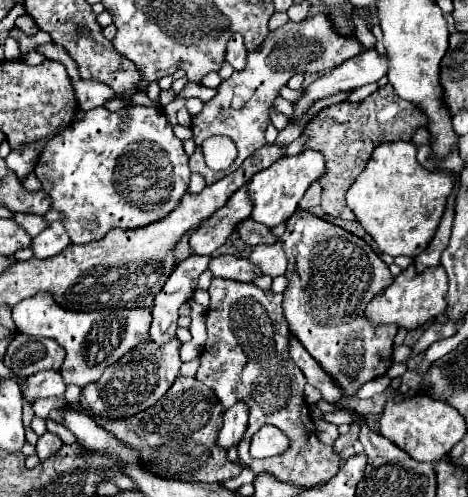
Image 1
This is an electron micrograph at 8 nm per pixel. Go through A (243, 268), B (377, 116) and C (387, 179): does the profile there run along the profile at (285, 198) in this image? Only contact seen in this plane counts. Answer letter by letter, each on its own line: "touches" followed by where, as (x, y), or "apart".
A: apart
B: touches (324, 161)
C: apart

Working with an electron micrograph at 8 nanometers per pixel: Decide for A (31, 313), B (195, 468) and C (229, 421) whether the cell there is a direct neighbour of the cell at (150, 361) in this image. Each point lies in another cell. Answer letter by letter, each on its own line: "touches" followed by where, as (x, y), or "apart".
A: touches (114, 362)
B: touches (130, 414)
C: apart

